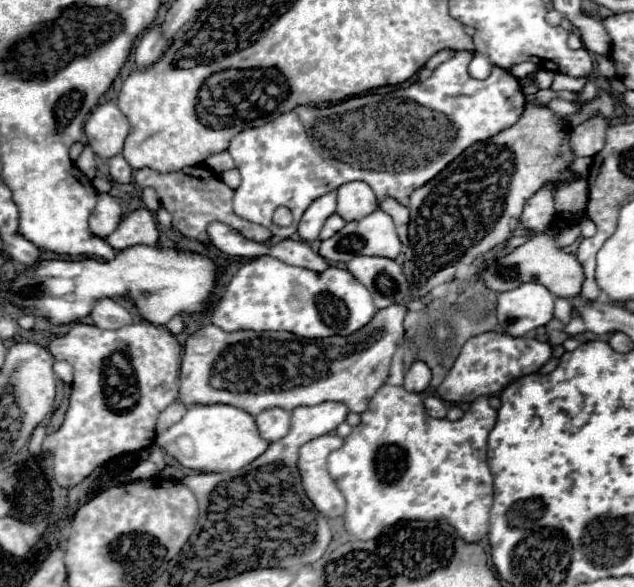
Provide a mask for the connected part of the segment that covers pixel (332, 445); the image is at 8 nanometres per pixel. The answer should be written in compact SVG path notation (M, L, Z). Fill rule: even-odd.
M325 434L307 442L299 450L299 472L307 498L327 518L343 516L345 500L335 480L327 472L327 456L343 446L343 438L337 434Z

